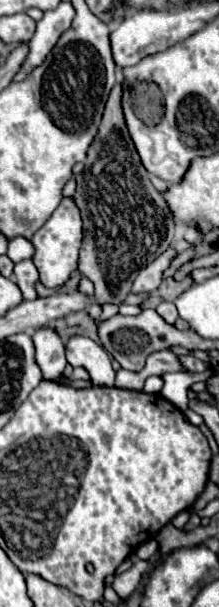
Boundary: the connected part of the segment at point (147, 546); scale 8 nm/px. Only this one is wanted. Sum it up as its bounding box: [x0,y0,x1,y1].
[135,538,159,560]

